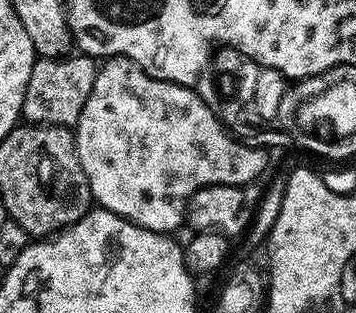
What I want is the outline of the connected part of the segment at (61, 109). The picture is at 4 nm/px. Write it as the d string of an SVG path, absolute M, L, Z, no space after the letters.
M72 53L58 59L37 58L20 110L23 122L42 127L75 128L78 117L82 117L86 97L90 97L90 89L94 89L97 70L97 60L90 55Z

